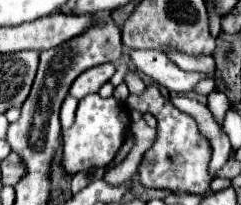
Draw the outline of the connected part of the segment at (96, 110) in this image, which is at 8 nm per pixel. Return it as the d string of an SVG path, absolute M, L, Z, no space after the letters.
M96 93L86 95L78 105L74 125L62 133L62 141L64 141L64 161L62 163L64 163L66 173L74 175L90 167L106 167L114 159L120 145L124 143L128 125L130 125L128 113L126 109L122 109L122 105L114 97L102 99Z

